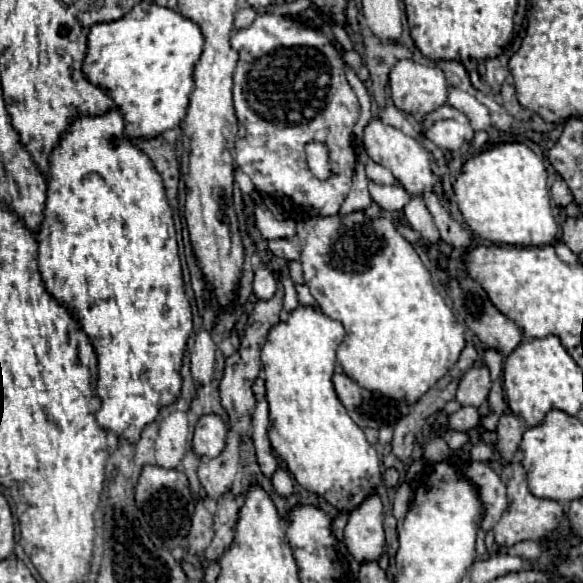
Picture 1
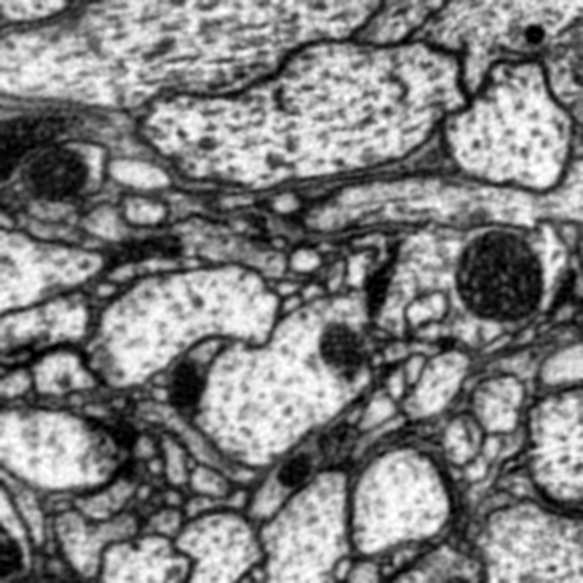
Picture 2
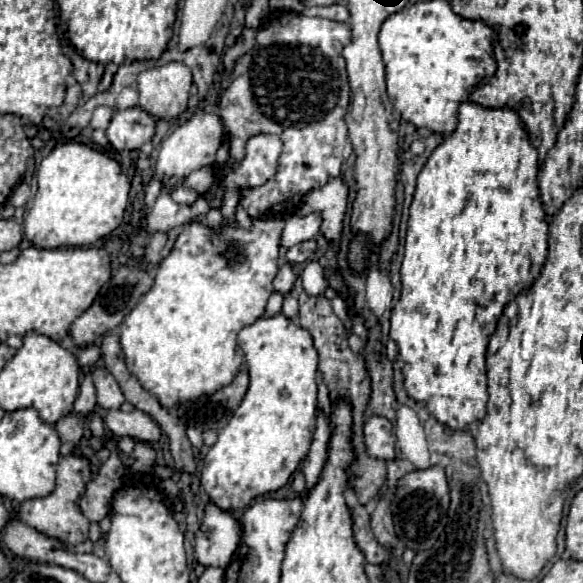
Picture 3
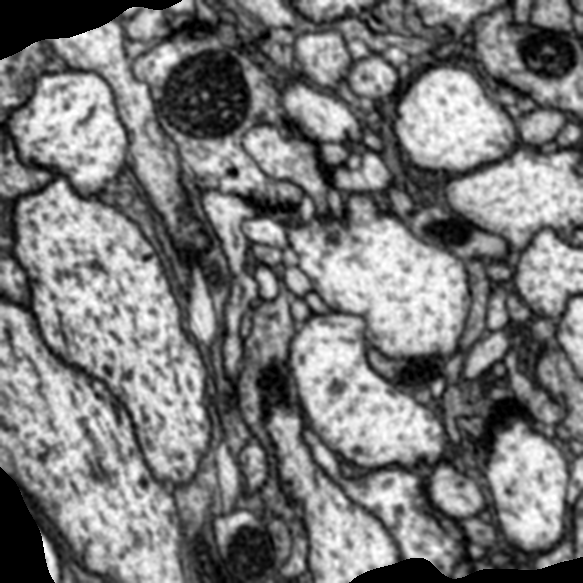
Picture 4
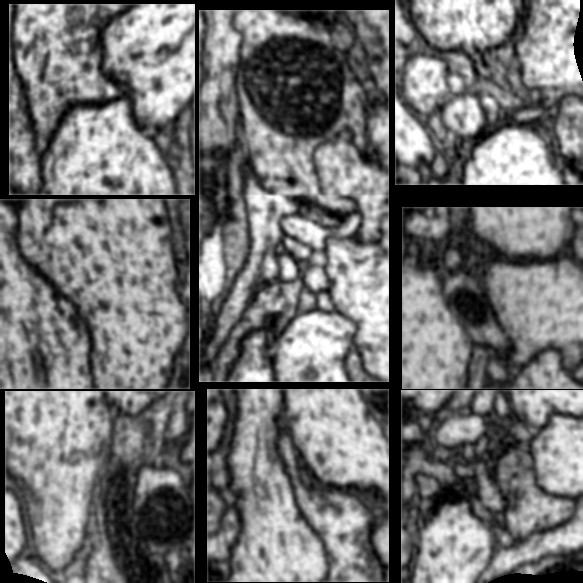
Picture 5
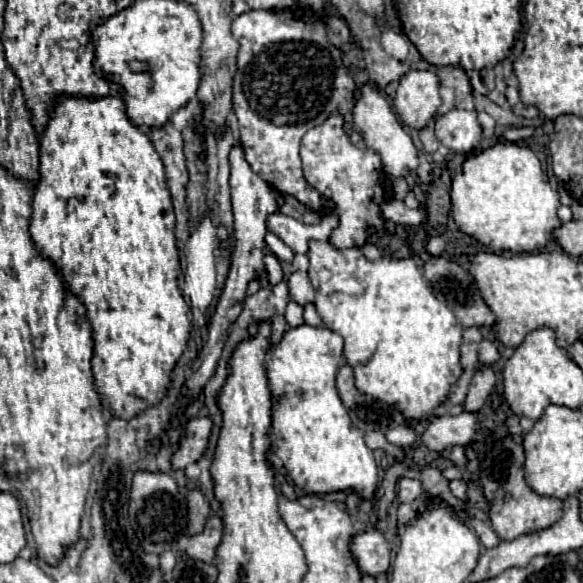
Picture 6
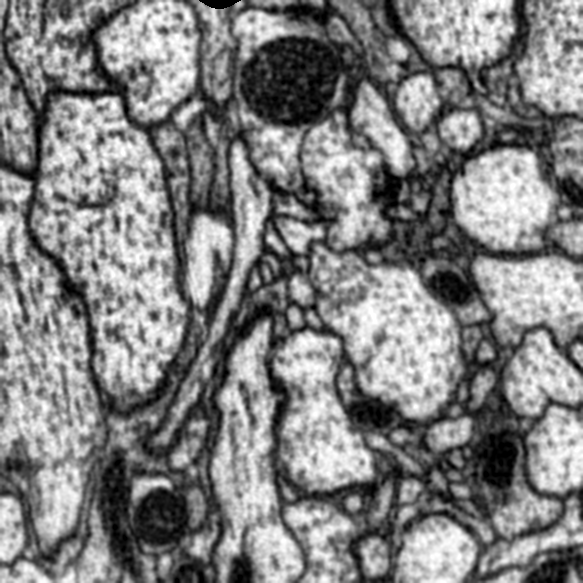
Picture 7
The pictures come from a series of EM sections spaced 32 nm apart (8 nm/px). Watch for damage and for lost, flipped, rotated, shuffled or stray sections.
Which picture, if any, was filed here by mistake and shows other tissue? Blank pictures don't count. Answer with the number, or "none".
none

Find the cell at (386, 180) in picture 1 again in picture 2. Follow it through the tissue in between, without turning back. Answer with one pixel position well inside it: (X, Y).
(412, 368)

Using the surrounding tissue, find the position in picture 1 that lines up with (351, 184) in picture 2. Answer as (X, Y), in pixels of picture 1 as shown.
(189, 230)

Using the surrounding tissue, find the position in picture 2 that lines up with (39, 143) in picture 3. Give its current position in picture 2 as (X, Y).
(453, 537)

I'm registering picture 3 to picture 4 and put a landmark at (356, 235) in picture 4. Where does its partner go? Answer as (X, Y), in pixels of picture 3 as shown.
(208, 261)

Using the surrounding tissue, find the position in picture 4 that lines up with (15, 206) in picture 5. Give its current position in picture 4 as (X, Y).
(23, 300)

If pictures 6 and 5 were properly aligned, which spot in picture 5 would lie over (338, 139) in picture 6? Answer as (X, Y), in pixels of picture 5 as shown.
(353, 153)

